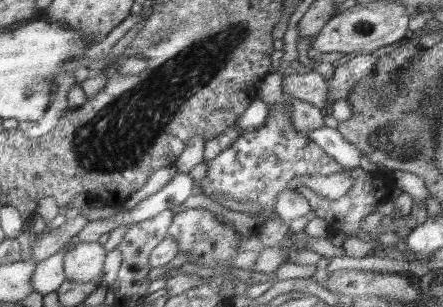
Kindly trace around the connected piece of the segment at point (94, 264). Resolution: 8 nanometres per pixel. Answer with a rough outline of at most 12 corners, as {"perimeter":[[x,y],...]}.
{"perimeter":[[79,242],[65,252],[64,273],[77,283],[99,283],[105,249]]}

